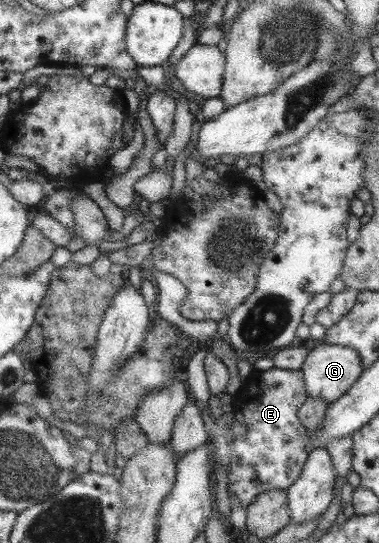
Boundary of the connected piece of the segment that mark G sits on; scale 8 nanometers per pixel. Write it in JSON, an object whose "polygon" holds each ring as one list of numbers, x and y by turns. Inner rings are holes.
{"polygon":[[325,341,312,348,303,363,305,386,309,397,317,397,333,403,347,394,363,373,363,360,359,352,351,346,327,344]]}

